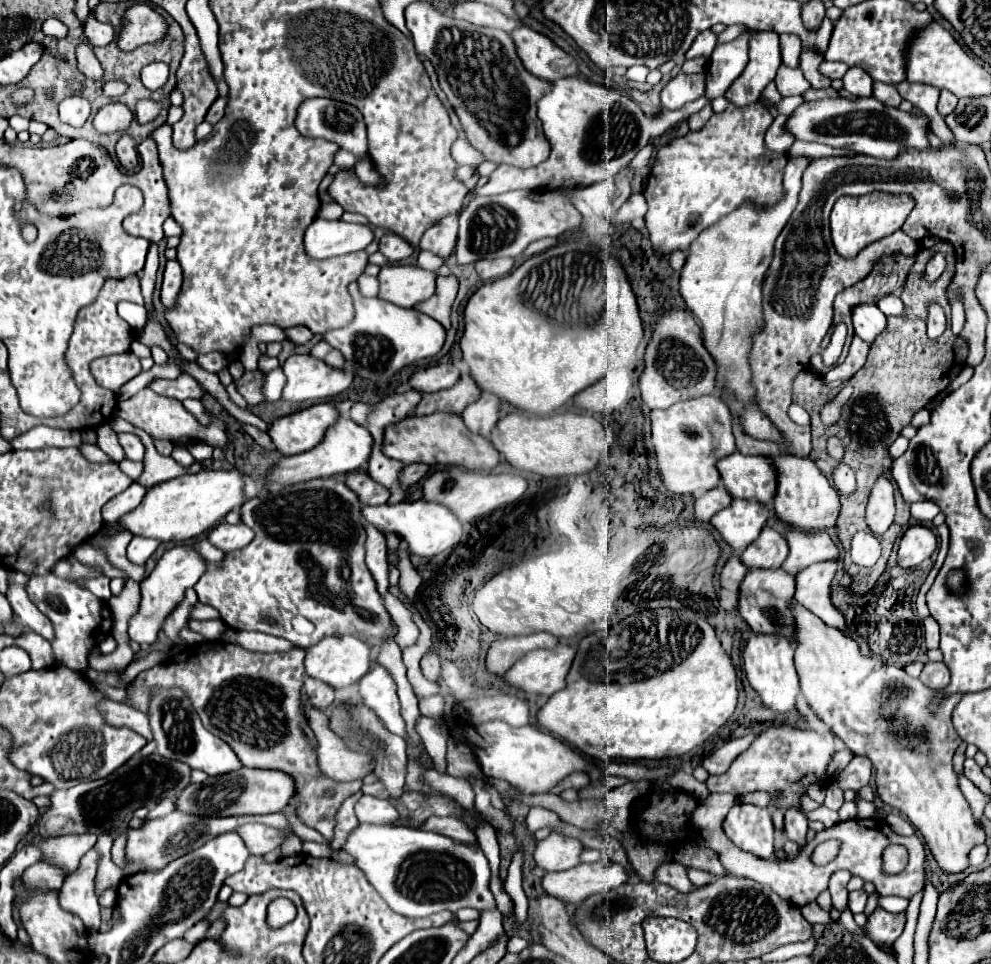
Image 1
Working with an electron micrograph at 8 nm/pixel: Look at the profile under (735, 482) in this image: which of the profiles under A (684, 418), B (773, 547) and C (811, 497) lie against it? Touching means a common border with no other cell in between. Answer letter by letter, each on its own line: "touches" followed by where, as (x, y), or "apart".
A: touches (716, 466)
B: apart
C: touches (776, 479)

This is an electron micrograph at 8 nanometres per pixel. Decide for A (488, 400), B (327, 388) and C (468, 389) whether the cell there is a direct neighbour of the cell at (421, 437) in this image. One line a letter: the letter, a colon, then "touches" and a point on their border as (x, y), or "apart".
A: touches (472, 431)
B: apart
C: touches (436, 411)

